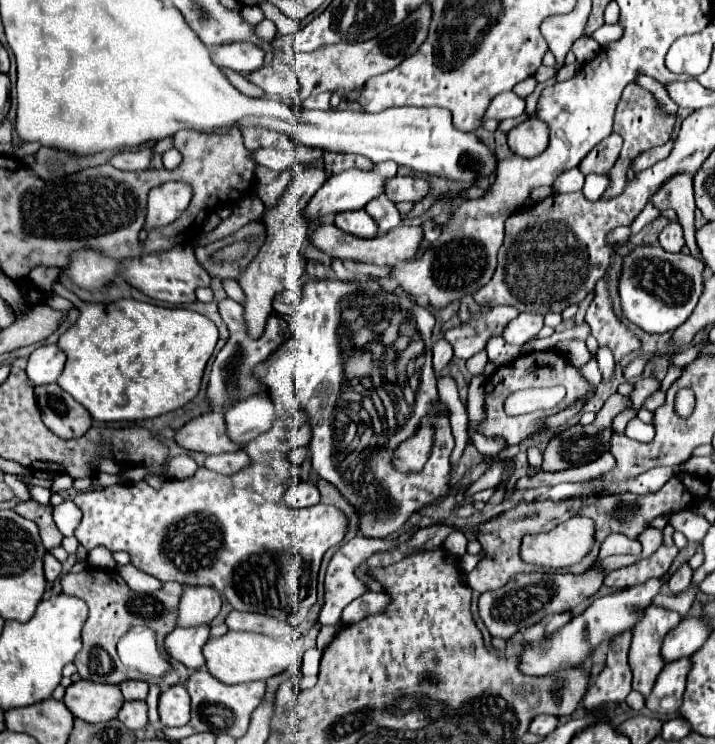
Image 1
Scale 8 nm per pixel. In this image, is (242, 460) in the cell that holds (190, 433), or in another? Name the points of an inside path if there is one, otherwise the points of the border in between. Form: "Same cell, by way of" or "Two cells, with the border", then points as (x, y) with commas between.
Two cells, with the border (207, 456), (213, 454), (234, 452), (243, 449)

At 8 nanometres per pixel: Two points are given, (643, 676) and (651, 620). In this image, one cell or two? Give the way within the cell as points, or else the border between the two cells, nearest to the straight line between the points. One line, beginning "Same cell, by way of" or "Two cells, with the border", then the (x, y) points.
Same cell, by way of (638, 648)

